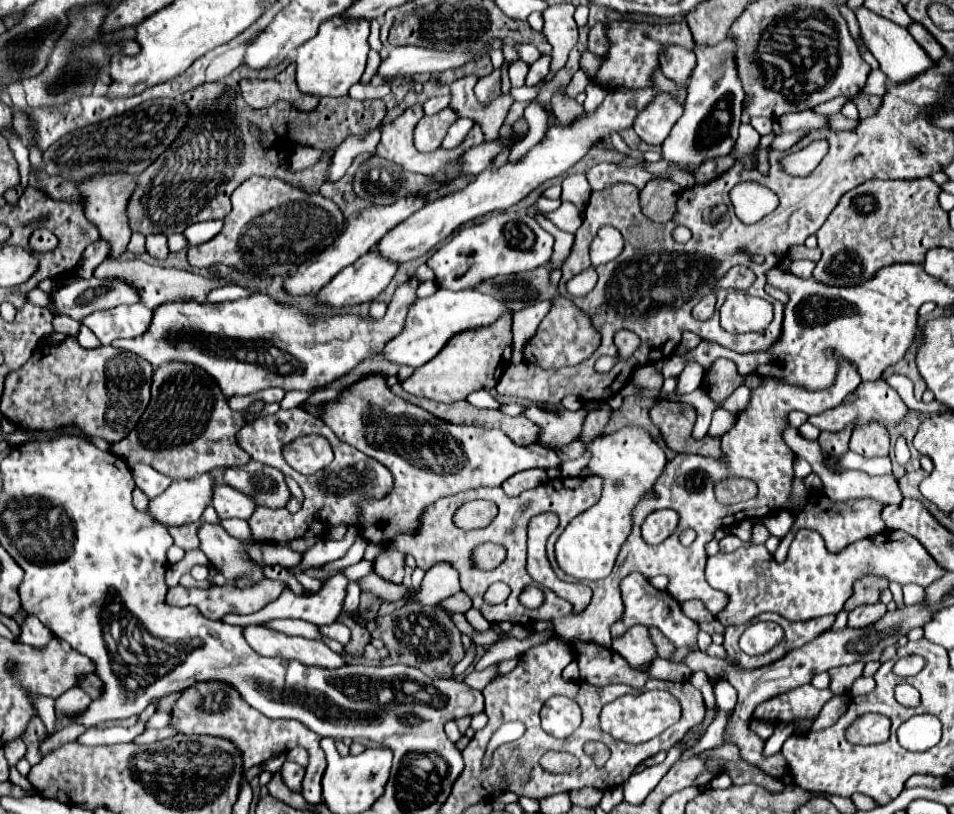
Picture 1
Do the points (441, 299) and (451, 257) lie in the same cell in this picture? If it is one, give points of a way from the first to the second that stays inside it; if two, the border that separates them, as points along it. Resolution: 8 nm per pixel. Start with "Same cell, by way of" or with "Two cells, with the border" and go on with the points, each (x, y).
Two cells, with the border (439, 288), (450, 289), (453, 291), (465, 289), (476, 290)

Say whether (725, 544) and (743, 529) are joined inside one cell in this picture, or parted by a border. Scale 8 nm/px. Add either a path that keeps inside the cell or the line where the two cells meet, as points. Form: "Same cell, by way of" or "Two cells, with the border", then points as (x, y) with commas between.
Two cells, with the border (729, 533), (732, 535), (736, 535), (736, 537), (739, 537), (742, 541), (749, 542)

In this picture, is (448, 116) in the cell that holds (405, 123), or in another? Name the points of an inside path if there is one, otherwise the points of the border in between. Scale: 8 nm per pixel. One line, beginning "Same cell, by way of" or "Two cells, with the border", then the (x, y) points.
Two cells, with the border (424, 115), (424, 117), (419, 121), (419, 123), (417, 123), (417, 126), (414, 130), (415, 147), (420, 152), (423, 153), (430, 153), (440, 148)

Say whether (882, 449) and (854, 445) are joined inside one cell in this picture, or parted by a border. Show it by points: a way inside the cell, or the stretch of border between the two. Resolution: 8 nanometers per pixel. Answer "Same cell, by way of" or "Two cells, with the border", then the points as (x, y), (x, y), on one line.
Same cell, by way of (866, 445)

